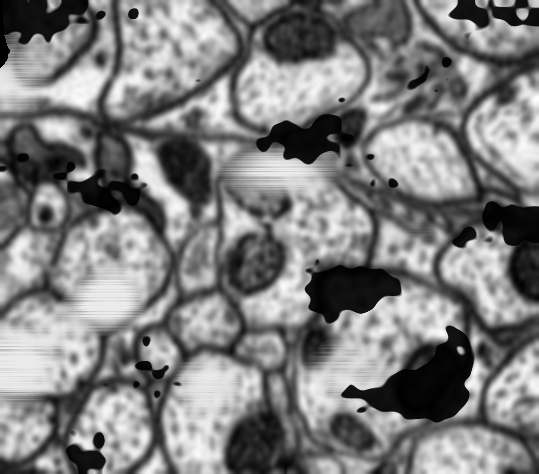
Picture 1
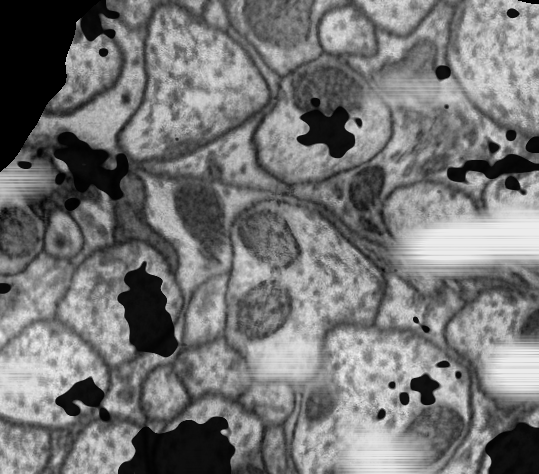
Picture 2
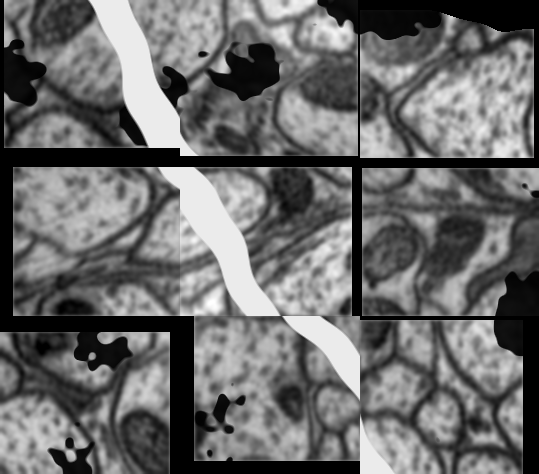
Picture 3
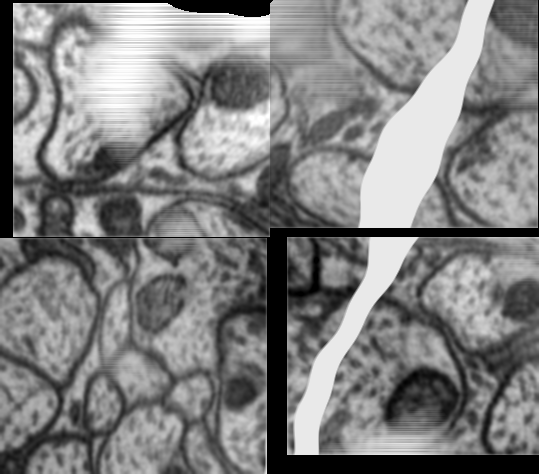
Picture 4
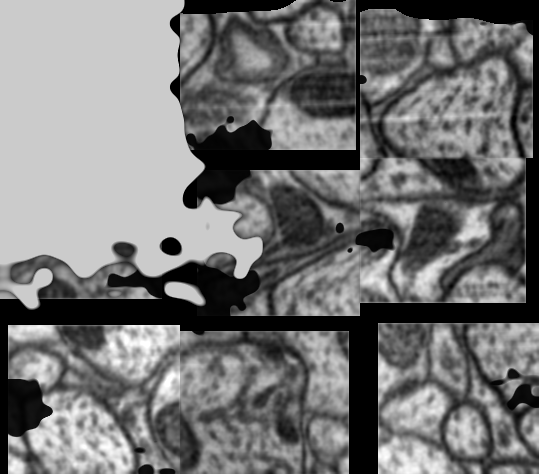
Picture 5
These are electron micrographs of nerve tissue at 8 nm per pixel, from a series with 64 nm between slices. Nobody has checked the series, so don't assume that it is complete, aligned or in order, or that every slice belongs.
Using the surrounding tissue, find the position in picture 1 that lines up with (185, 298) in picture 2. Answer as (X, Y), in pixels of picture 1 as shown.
(175, 258)

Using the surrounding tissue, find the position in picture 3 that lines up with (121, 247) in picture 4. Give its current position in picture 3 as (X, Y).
(438, 271)

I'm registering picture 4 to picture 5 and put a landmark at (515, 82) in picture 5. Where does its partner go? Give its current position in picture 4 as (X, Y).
(55, 52)

